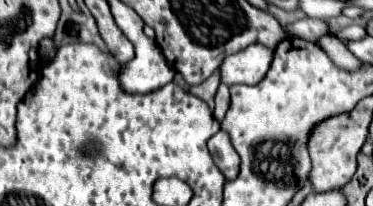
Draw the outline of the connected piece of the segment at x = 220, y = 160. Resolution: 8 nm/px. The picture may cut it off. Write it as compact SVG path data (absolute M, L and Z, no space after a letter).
M218 131L214 137L210 137L208 141L208 149L212 153L214 163L220 167L220 171L224 173L224 177L228 181L236 179L239 172L240 157L236 153L236 149L230 143L230 137L226 131Z

